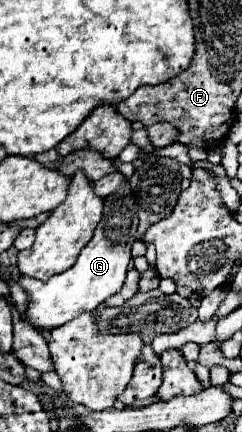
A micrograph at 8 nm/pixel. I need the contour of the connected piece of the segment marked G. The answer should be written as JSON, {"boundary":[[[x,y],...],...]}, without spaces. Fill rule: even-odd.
{"boundary":[[[126,186],[116,194],[104,198],[102,220],[92,240],[88,242],[88,246],[84,246],[72,268],[52,276],[48,282],[38,282],[36,278],[28,276],[18,278],[18,284],[28,294],[28,304],[22,318],[36,330],[52,330],[70,322],[80,312],[94,310],[106,298],[116,294],[126,278],[126,268],[130,262],[130,246],[136,240],[136,226],[138,226],[136,204]]]}

